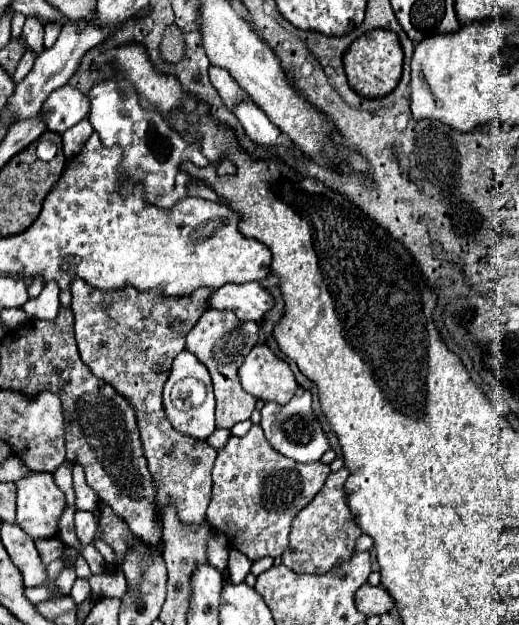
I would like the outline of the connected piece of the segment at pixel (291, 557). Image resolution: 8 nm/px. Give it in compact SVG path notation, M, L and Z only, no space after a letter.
M340 469L336 473L330 473L324 487L320 489L320 495L296 515L292 521L290 531L290 545L282 555L282 563L290 567L296 573L326 573L330 571L338 561L348 561L352 557L356 539L362 535L362 531L352 523L352 515L348 511L342 487L348 477L348 469Z

